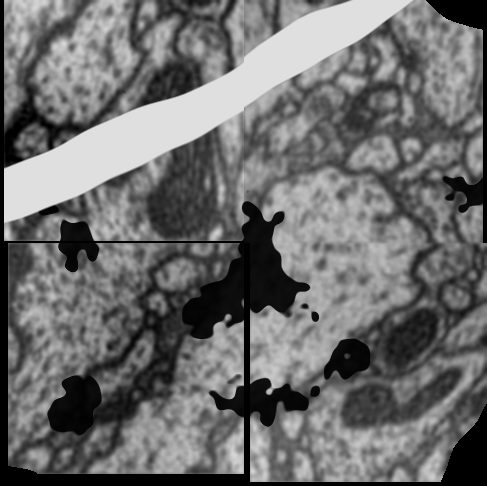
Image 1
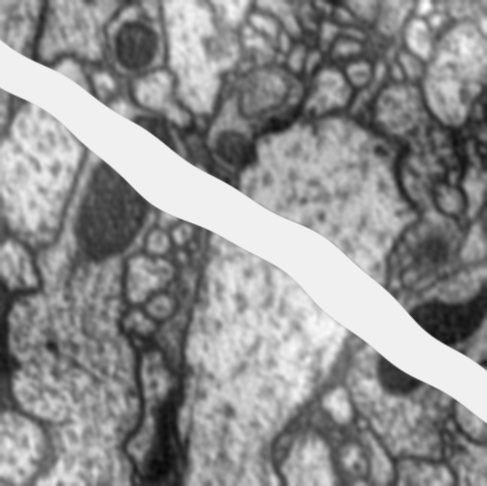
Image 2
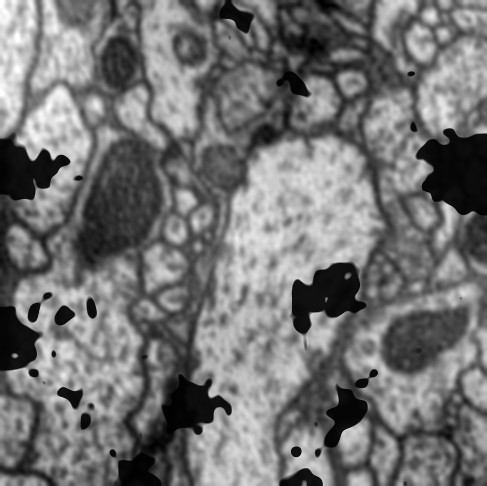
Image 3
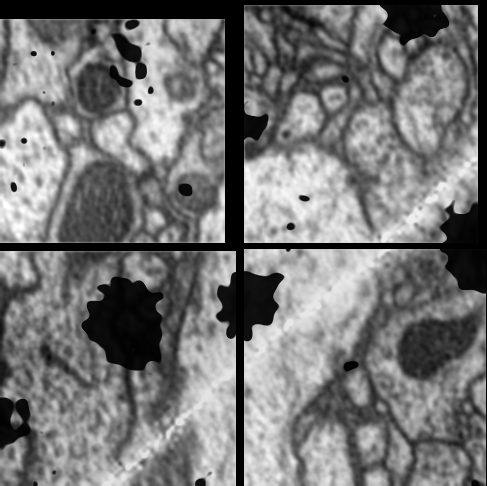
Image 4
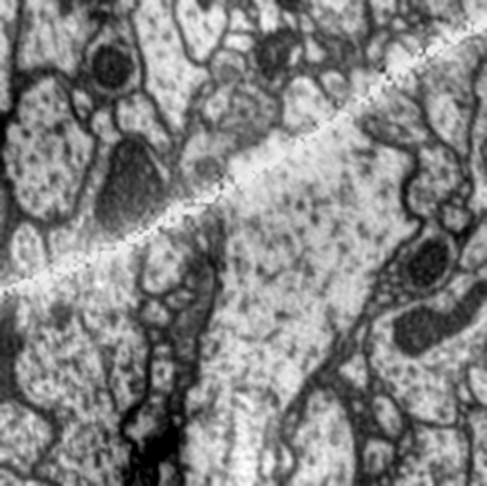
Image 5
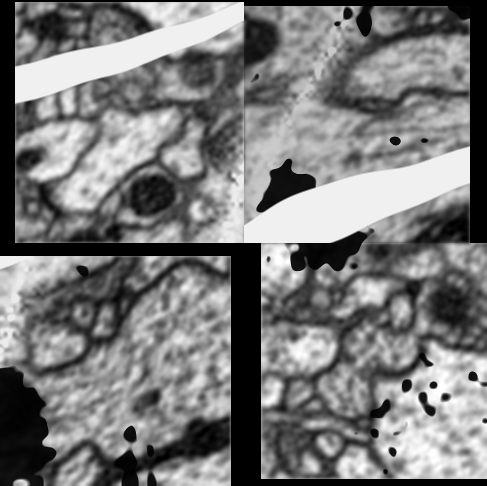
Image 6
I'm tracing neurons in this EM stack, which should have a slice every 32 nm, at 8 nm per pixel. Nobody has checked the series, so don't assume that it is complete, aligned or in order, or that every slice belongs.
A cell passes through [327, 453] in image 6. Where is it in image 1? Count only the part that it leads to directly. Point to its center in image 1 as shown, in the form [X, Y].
[411, 147]

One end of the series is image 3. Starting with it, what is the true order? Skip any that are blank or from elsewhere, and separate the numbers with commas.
3, 4, 2, 6, 5, 1

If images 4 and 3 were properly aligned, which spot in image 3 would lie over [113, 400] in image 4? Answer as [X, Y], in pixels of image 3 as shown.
[127, 375]

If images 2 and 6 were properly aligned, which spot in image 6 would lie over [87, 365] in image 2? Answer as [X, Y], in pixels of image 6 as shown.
[164, 345]

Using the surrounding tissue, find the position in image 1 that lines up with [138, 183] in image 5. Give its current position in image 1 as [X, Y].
[193, 198]

